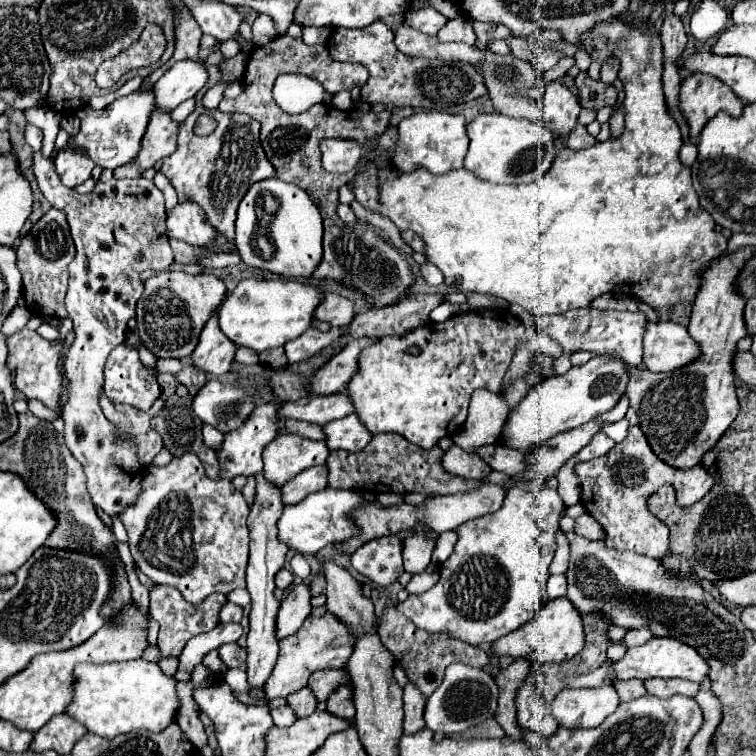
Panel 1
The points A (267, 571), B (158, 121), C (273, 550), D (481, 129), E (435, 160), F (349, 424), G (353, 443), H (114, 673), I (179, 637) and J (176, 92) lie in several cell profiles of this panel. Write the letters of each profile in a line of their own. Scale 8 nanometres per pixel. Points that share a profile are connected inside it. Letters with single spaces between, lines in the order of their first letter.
A C
B
D
E
F G
H
I
J

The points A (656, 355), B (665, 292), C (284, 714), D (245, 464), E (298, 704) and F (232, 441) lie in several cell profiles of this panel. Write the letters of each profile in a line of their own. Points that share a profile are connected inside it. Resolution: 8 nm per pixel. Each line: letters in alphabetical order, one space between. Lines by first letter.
A
B
C
D F
E

